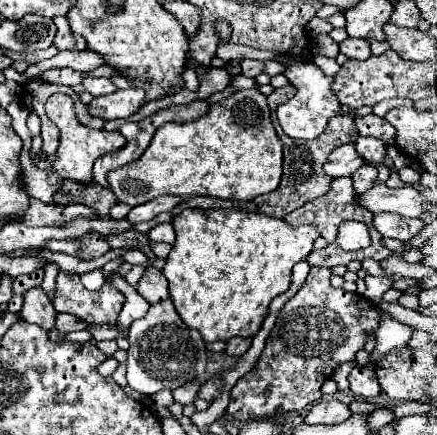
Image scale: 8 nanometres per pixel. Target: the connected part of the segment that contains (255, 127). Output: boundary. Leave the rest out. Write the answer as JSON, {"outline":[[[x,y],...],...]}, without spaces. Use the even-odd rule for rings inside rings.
{"outline":[[[263,72],[257,78],[257,86],[251,90],[237,90],[223,102],[211,104],[209,112],[193,122],[167,122],[157,128],[149,148],[143,156],[127,166],[121,166],[107,174],[109,186],[119,202],[127,202],[129,206],[143,204],[163,194],[175,196],[213,196],[221,200],[253,200],[259,194],[267,194],[279,186],[281,166],[283,166],[283,142],[277,136],[271,124],[271,112],[267,106],[267,98],[259,92],[259,86],[269,84],[269,76]]]}

